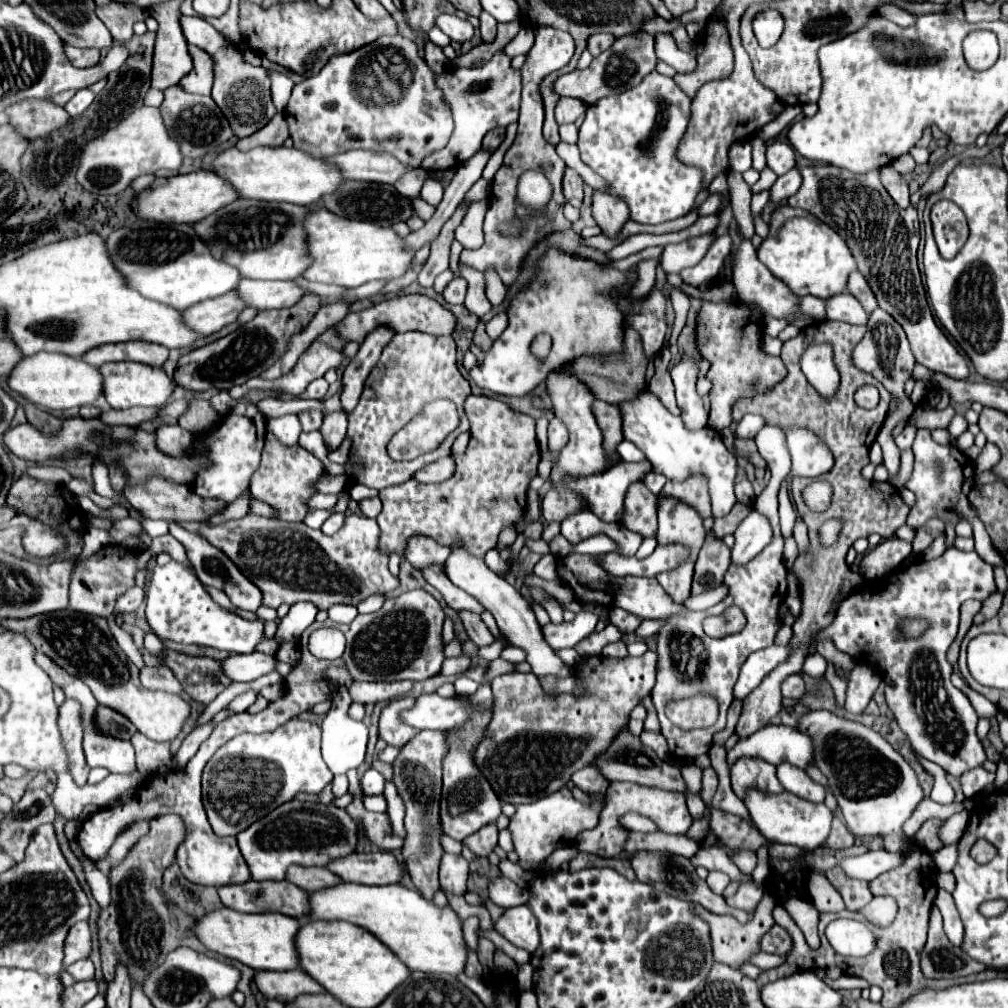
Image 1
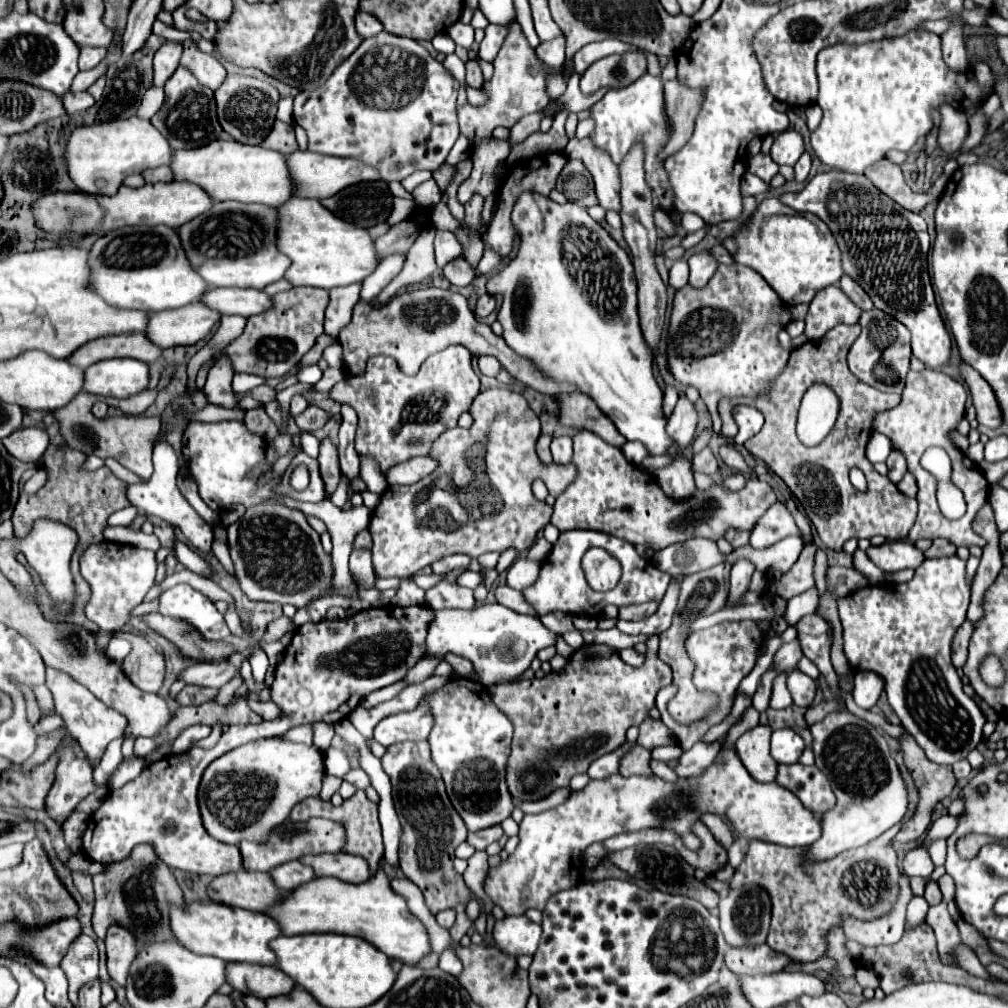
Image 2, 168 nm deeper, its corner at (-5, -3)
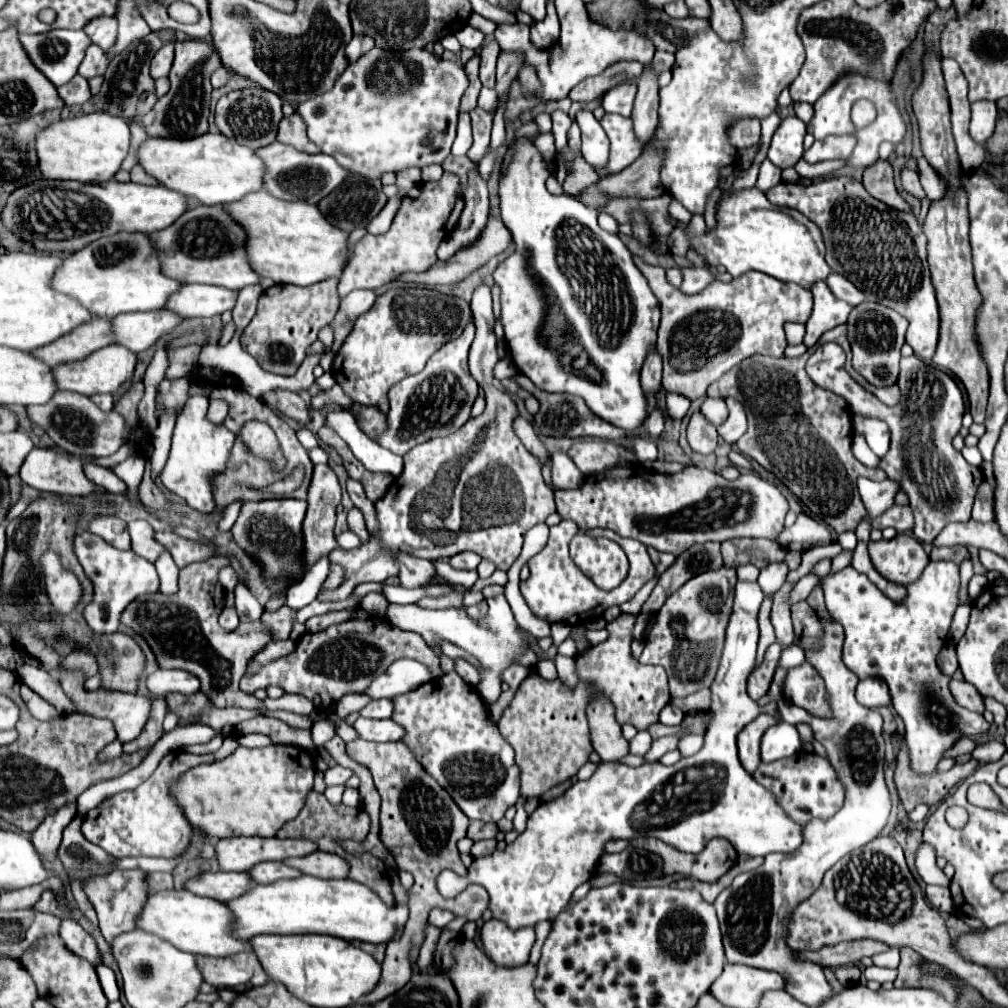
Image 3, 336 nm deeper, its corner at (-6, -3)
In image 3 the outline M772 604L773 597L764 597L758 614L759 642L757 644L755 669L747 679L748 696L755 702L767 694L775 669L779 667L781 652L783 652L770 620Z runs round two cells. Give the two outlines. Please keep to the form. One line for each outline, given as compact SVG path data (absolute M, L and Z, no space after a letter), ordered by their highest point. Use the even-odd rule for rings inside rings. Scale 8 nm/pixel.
M764 597L761 608L758 614L759 622L759 642L757 644L757 655L755 660L755 668L760 667L766 655L766 649L774 642L777 642L775 630L772 627L770 620L771 607L773 604L773 597Z
M779 641L774 642L768 649L760 667L753 669L747 679L747 693L752 701L758 702L767 694L772 683L775 669L779 667L782 647Z

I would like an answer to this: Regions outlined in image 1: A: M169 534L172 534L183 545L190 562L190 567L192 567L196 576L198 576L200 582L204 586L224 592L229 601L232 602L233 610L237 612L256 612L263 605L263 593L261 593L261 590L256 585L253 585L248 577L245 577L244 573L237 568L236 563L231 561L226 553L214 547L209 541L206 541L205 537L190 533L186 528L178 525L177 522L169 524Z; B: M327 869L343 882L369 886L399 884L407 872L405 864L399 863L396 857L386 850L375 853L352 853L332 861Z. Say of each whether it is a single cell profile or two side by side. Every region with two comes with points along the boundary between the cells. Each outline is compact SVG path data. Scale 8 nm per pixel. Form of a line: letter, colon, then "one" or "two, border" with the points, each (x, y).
A: one
B: one

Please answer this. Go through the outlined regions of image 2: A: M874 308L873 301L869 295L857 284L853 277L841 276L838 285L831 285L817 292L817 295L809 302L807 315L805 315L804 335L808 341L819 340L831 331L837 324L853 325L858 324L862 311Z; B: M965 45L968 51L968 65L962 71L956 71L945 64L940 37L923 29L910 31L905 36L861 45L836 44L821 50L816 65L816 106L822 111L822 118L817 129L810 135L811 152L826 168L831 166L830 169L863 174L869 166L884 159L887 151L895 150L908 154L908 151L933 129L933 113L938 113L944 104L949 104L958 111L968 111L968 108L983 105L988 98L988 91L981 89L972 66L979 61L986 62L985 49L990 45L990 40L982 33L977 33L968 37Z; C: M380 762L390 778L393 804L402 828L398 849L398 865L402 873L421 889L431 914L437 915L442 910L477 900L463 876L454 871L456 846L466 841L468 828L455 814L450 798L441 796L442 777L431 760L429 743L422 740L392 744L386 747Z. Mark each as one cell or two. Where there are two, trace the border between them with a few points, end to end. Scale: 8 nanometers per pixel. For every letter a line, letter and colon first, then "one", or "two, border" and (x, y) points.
A: two, border (838, 285), (849, 298), (861, 311)
B: one
C: one

